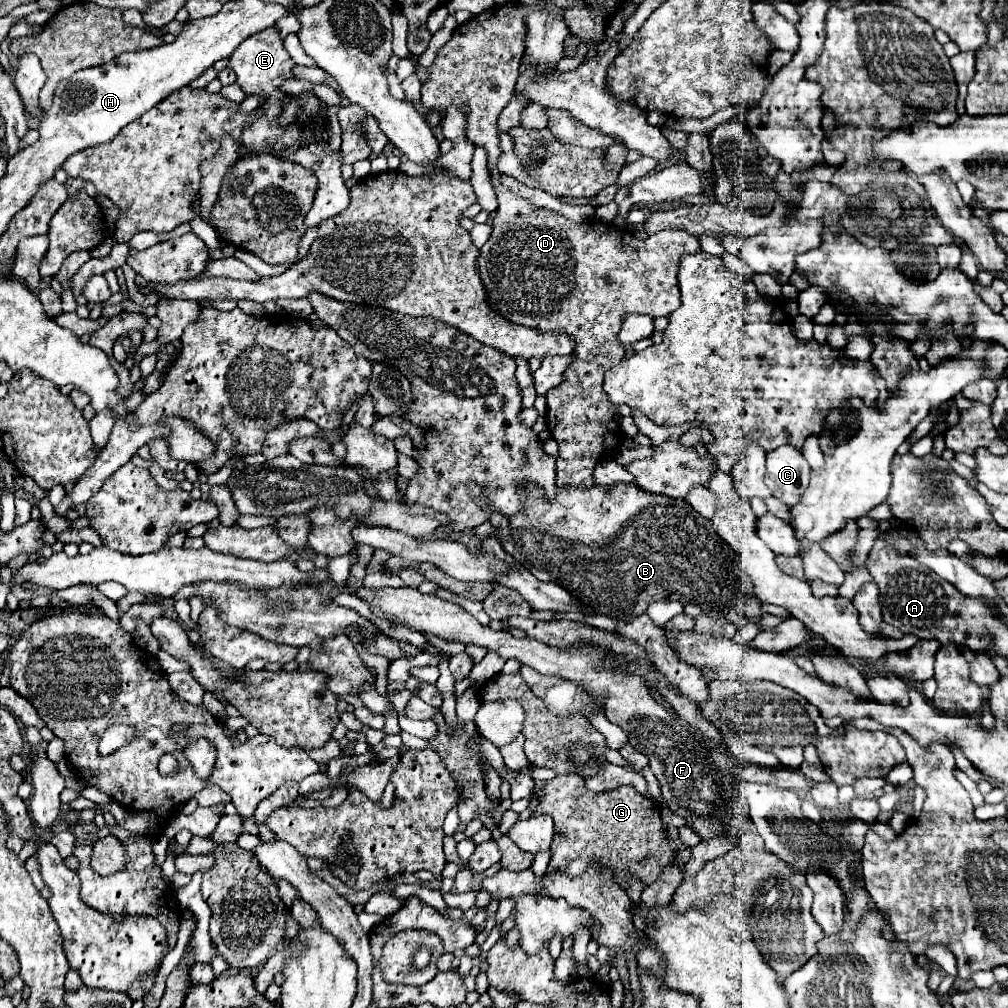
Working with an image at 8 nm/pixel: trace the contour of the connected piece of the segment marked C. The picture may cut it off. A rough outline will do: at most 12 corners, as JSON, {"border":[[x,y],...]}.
{"border":[[792,446],[766,456],[772,496],[796,506],[810,466]]}

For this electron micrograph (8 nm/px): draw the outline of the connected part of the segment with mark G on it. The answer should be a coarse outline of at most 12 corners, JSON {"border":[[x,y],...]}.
{"border":[[536,780],[550,874],[590,864],[650,886],[674,862],[660,806],[632,784]]}

